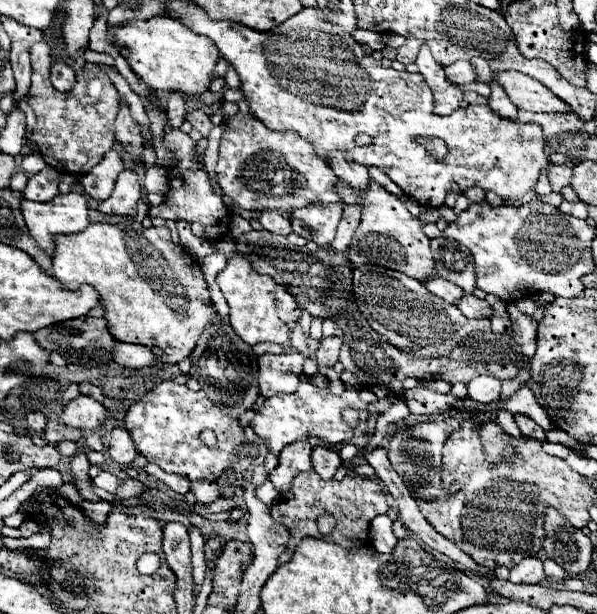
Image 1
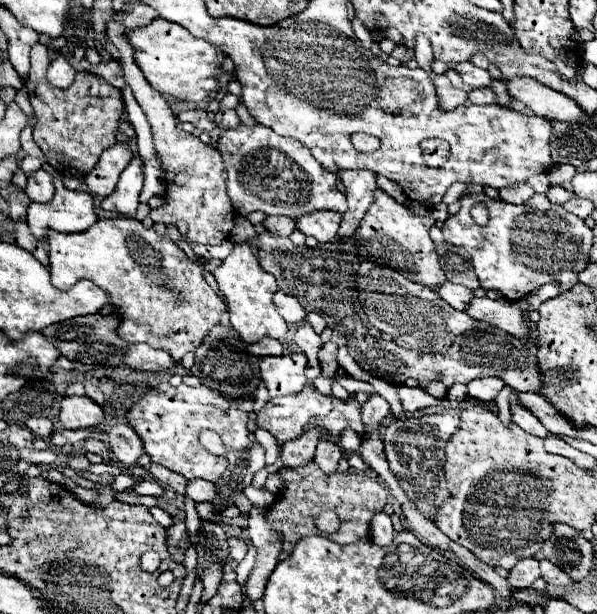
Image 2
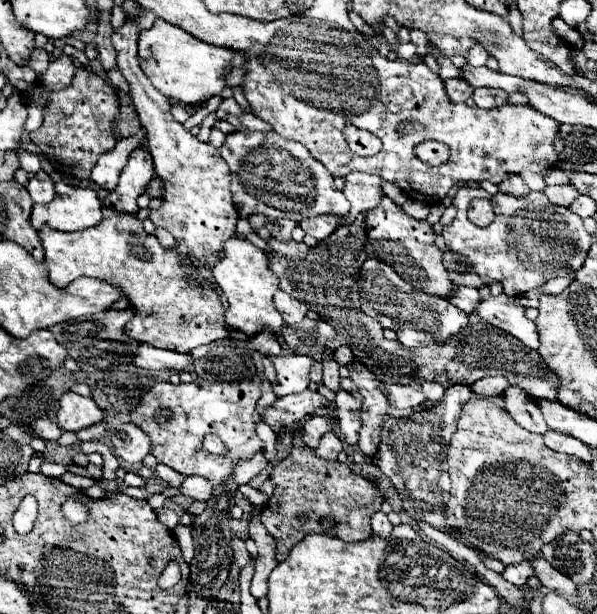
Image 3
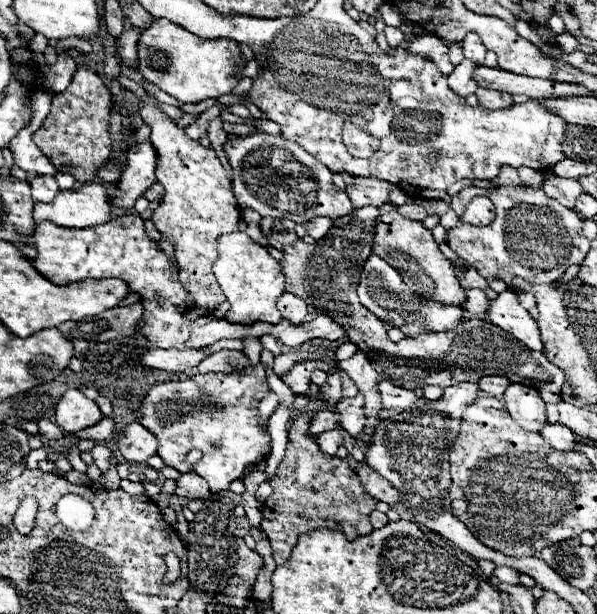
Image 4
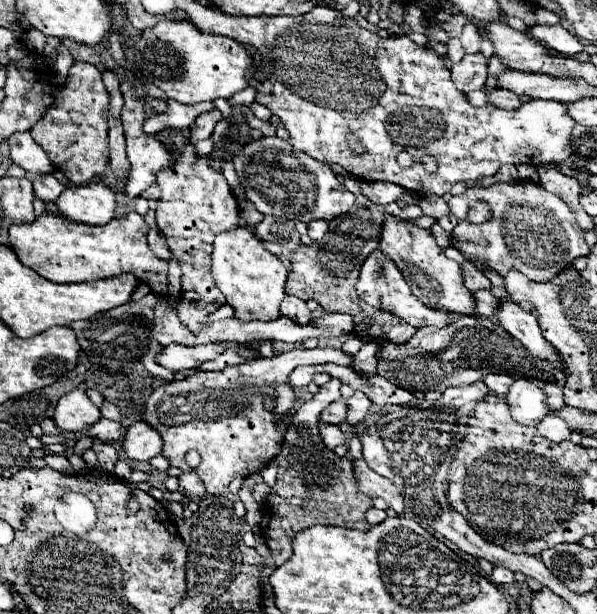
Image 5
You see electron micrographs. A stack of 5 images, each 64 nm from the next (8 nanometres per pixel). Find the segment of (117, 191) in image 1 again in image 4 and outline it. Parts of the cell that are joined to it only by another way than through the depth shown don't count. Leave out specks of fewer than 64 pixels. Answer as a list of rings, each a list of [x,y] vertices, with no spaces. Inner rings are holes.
[[[150,142],[130,144],[126,152],[126,166],[118,182],[118,192],[110,198],[116,208],[134,208],[138,196],[142,196],[154,184],[156,150]]]

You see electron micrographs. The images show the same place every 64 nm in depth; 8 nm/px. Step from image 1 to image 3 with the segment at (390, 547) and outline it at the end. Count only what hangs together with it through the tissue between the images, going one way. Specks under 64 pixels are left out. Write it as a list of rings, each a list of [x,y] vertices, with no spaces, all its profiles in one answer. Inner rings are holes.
[[[376,512],[372,516],[372,532],[378,536],[378,538],[390,538],[390,532],[392,532],[392,524],[388,520],[388,516],[384,512]]]

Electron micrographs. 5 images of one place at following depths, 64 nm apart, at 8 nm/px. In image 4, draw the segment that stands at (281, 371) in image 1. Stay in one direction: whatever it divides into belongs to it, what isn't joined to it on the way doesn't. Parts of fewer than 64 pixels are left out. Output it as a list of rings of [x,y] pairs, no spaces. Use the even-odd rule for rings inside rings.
[[[302,360],[302,362],[296,362],[288,372],[284,372],[280,378],[284,380],[284,384],[294,392],[294,394],[304,394],[308,392],[308,386],[310,386],[310,376],[316,368],[322,368],[326,370],[326,364],[324,362],[318,362],[318,360]]]

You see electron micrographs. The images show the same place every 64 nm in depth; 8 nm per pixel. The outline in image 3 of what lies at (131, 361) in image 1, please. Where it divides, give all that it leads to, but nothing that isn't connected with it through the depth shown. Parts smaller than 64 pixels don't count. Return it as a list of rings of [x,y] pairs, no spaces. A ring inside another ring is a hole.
[[[140,344],[132,362],[138,368],[146,368],[146,370],[172,370],[172,372],[182,372],[184,368],[188,368],[190,364],[194,364],[194,360],[188,354],[176,354],[172,350],[160,350],[148,344]]]

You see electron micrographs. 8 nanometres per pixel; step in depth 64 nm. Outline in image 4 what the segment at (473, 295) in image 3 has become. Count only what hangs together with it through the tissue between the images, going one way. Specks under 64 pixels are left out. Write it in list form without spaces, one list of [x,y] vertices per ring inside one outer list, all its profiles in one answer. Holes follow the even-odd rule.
[[[468,288],[468,290],[466,290],[466,298],[464,298],[464,302],[460,304],[460,308],[472,312],[474,318],[484,318],[484,306],[488,306],[488,302],[490,302],[490,300],[486,298],[486,294],[484,294],[482,290]]]

